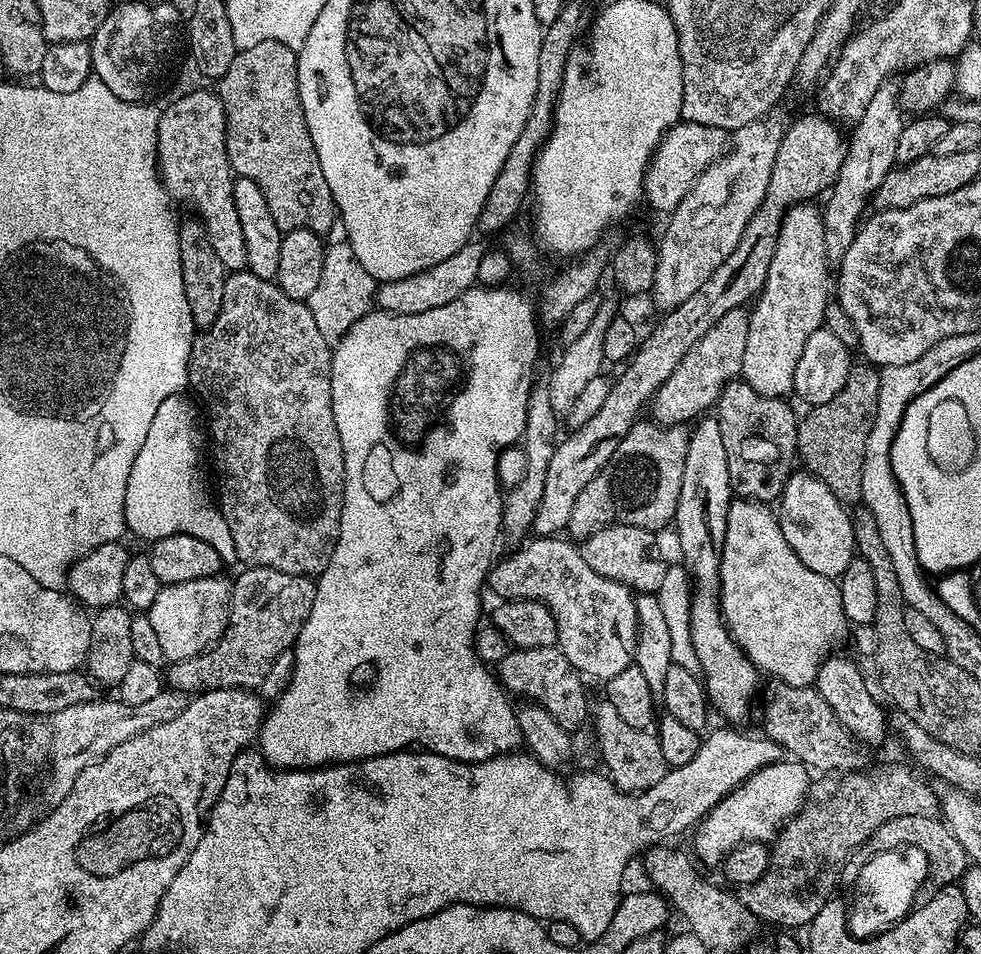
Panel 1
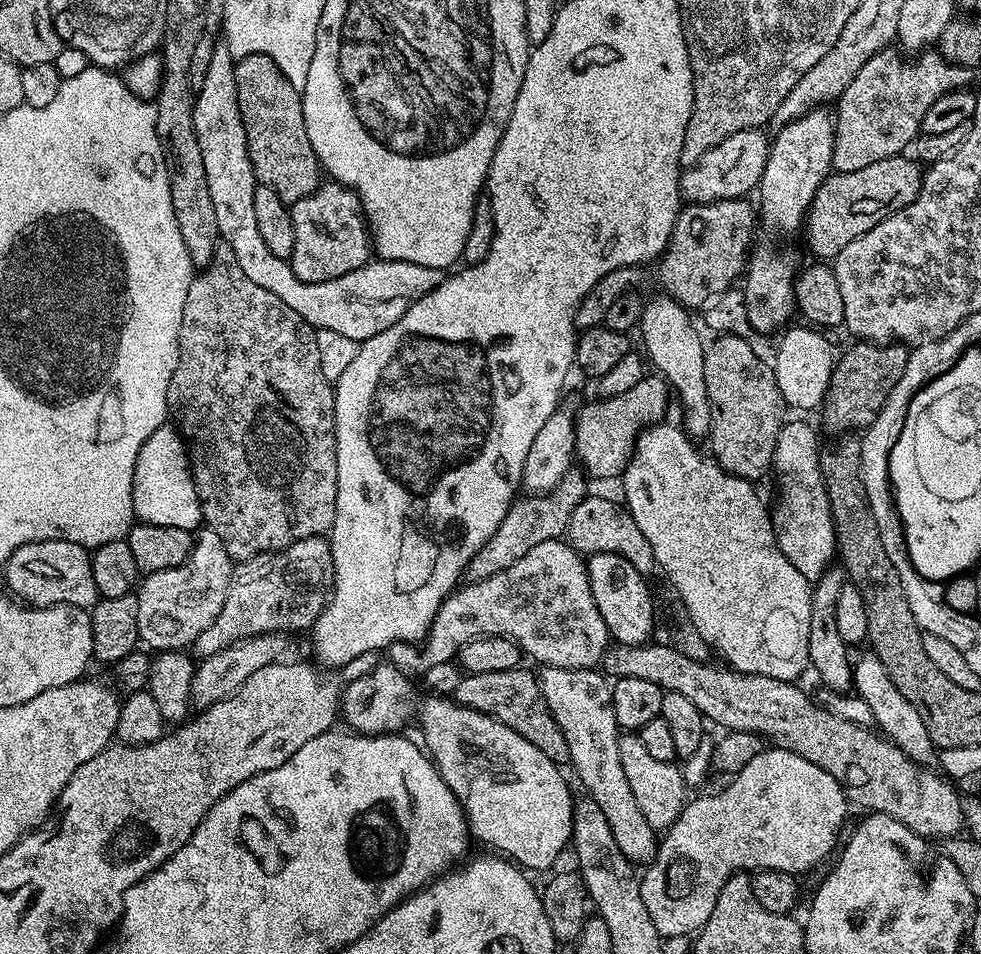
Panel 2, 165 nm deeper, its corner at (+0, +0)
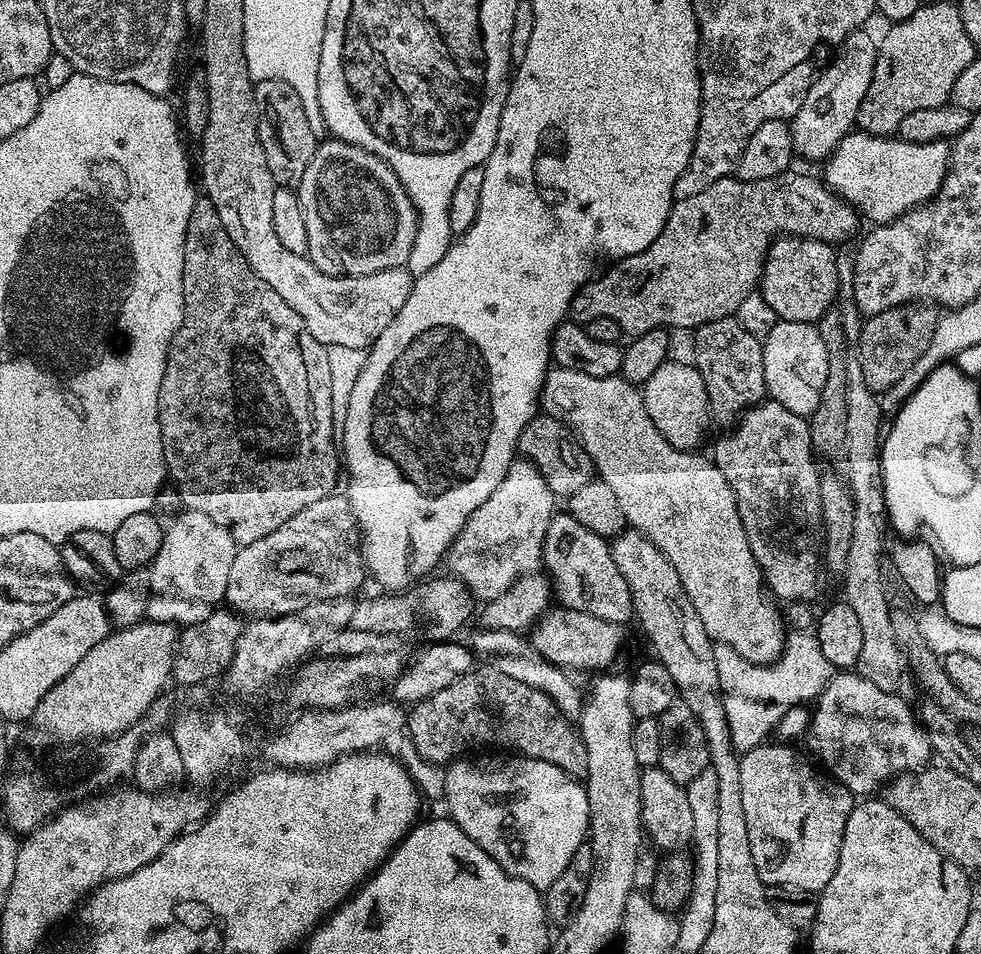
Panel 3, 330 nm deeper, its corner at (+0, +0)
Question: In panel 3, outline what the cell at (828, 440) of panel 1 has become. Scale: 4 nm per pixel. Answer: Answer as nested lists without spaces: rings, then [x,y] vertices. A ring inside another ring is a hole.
[[[904,304],[900,308],[891,308],[890,310],[882,310],[882,314],[874,314],[867,317],[860,325],[860,338],[858,347],[858,359],[862,366],[862,374],[866,386],[877,394],[887,393],[890,386],[894,386],[906,374],[906,370],[910,370],[910,366],[914,366],[914,362],[918,362],[918,358],[922,358],[922,354],[926,354],[926,350],[930,346],[930,338],[934,338],[934,330],[938,312],[931,304]]]

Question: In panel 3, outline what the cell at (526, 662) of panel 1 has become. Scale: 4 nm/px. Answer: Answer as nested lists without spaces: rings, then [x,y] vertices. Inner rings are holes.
[[[487,666],[473,667],[458,682],[450,682],[446,690],[438,690],[438,694],[411,705],[406,716],[406,736],[412,739],[413,750],[422,759],[439,766],[463,757],[464,748],[497,744],[497,749],[550,762],[550,766],[558,766],[570,777],[588,775],[586,746],[573,721],[542,690],[534,690],[534,686],[526,686],[526,682]]]

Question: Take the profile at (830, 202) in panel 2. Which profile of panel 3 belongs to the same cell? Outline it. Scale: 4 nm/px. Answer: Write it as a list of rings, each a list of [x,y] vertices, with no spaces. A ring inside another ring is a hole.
[[[789,170],[761,180],[737,180],[735,175],[724,176],[714,182],[714,186],[706,186],[706,190],[694,194],[694,198],[676,200],[666,218],[666,226],[662,226],[662,234],[658,234],[646,250],[615,261],[605,276],[597,275],[578,289],[572,300],[571,319],[586,326],[594,318],[609,316],[618,322],[621,333],[635,338],[655,328],[695,330],[706,322],[735,317],[742,300],[757,291],[764,260],[774,240],[800,237],[840,246],[843,240],[850,239],[856,232],[856,209],[837,196],[823,179],[816,177],[815,180],[796,171]]]

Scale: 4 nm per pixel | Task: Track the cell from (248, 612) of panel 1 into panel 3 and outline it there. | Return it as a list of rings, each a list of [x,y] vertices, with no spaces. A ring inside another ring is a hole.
[[[333,494],[318,498],[318,502],[306,506],[306,510],[298,510],[298,514],[294,514],[290,522],[282,522],[274,534],[266,534],[266,538],[258,538],[258,542],[237,547],[224,600],[231,611],[244,618],[285,616],[294,610],[302,610],[302,606],[310,606],[310,602],[351,597],[352,592],[359,590],[364,576],[366,580],[362,533],[347,495]]]

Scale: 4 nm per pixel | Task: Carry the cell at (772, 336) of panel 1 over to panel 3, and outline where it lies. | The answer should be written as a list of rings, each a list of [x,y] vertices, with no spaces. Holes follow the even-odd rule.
[[[868,30],[854,31],[844,39],[832,65],[813,79],[802,106],[798,106],[796,115],[792,117],[792,151],[799,159],[801,156],[804,160],[827,161],[838,142],[857,127],[858,106],[862,106],[862,98],[866,98],[866,90],[870,90],[878,47],[874,36],[872,40],[871,34],[864,31]]]

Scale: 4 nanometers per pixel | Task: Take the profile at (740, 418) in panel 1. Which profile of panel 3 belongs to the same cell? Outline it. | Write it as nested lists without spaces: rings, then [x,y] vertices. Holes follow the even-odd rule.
[[[736,318],[706,322],[701,328],[695,329],[692,340],[692,352],[696,355],[694,365],[702,376],[708,395],[708,406],[711,419],[716,424],[731,425],[733,421],[744,415],[749,408],[765,399],[764,386],[764,346],[762,340],[744,329]]]

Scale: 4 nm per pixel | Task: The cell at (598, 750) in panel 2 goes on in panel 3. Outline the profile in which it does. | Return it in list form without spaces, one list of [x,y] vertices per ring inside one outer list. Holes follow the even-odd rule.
[[[481,627],[470,639],[473,657],[481,665],[498,670],[502,674],[510,674],[510,678],[518,678],[518,682],[526,682],[526,686],[534,686],[534,690],[542,690],[558,706],[561,713],[569,719],[579,717],[583,704],[583,691],[571,681],[569,673],[554,666],[548,659],[542,658],[531,643],[523,635],[510,630],[494,630]]]

